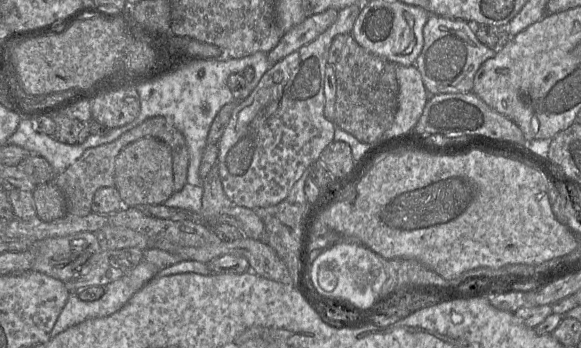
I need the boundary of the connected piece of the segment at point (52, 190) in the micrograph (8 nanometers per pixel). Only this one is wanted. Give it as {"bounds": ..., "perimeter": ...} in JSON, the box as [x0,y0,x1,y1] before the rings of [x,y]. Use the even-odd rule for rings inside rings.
{"bounds":[32,181,67,221],"perimeter":[[[52,181],[37,185],[32,194],[36,216],[41,220],[53,221],[67,214],[64,195]]]}

